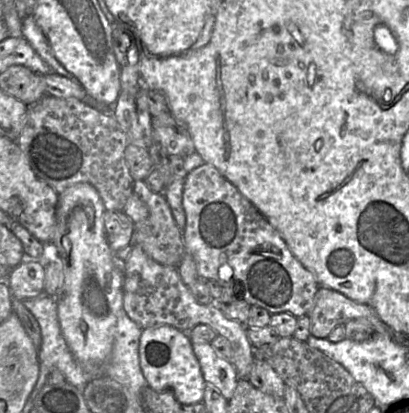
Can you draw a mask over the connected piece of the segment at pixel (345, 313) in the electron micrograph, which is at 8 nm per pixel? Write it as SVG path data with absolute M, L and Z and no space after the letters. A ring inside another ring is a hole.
M319 287L314 305L307 315L311 320L311 334L317 338L327 338L336 326L357 318L367 319L375 333L389 333L392 337L392 328L369 305L328 287Z

